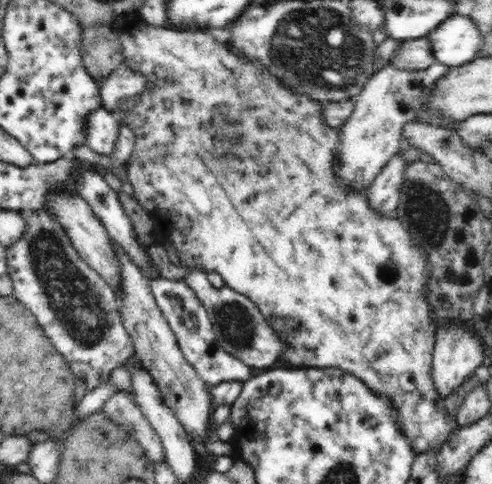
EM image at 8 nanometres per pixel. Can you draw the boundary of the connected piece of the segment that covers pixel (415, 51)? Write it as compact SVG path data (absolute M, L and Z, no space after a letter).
M426 37L402 41L393 56L390 57L390 62L397 68L421 70L422 72L437 63L436 56Z

